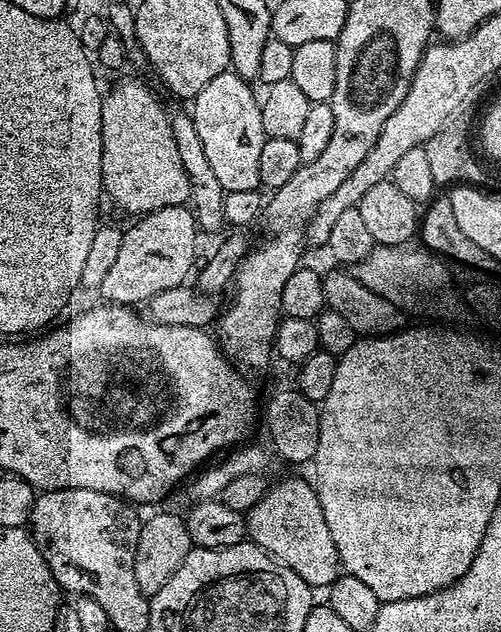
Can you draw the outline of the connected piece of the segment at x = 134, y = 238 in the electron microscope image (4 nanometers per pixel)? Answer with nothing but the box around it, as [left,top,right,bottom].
[98,206,198,305]

